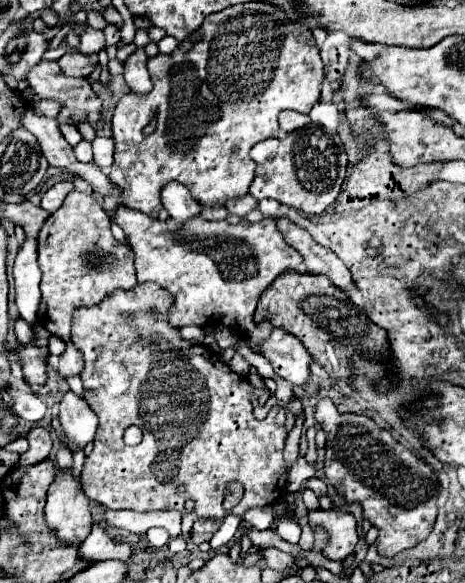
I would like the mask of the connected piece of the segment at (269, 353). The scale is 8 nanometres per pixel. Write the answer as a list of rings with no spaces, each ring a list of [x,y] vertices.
[[[275,327],[267,347],[265,347],[265,357],[271,361],[275,373],[293,385],[305,385],[309,381],[309,361],[311,355],[305,349],[299,339],[283,327]]]

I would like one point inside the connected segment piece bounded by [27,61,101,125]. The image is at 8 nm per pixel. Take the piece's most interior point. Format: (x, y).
(79, 103)

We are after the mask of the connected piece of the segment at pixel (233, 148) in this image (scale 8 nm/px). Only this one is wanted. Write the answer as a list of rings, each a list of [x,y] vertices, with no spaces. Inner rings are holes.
[[[247,1],[247,3],[239,3],[239,5],[231,5],[219,13],[211,13],[207,15],[207,19],[203,21],[203,25],[191,33],[185,41],[181,41],[177,45],[177,49],[169,55],[155,55],[147,61],[147,69],[153,81],[153,89],[149,93],[135,93],[129,91],[125,93],[115,111],[113,111],[113,119],[111,119],[111,131],[113,131],[113,139],[115,139],[115,161],[111,165],[111,173],[109,179],[111,183],[123,187],[123,205],[131,207],[131,209],[139,209],[141,213],[149,215],[149,217],[157,217],[157,213],[163,209],[161,205],[161,189],[171,183],[177,181],[181,185],[185,185],[191,191],[191,197],[205,207],[217,207],[217,205],[227,205],[229,201],[237,201],[241,197],[245,197],[249,193],[249,185],[255,177],[255,161],[249,157],[249,149],[269,137],[277,137],[279,135],[279,125],[277,125],[277,115],[283,109],[291,109],[291,111],[301,111],[301,113],[309,113],[311,107],[319,101],[319,89],[323,83],[323,61],[319,57],[319,49],[315,47],[315,41],[311,39],[311,31],[307,31],[307,27],[303,27],[301,23],[293,21],[287,17],[287,13],[273,5],[271,1]],[[151,121],[155,121],[155,131],[151,135],[143,135],[143,127],[149,125]]]

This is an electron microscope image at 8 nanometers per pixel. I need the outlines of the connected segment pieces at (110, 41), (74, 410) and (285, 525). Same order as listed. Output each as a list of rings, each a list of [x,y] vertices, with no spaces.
[[[107,23],[107,27],[103,29],[103,33],[105,33],[105,49],[111,47],[111,45],[115,45],[115,43],[121,39],[121,35],[119,35],[119,27],[113,25],[113,23]]]
[[[71,391],[59,403],[59,421],[67,439],[67,443],[63,443],[67,449],[83,449],[93,441],[97,431],[97,415],[81,397]]]
[[[283,521],[283,523],[279,523],[277,533],[281,539],[285,539],[289,543],[297,543],[299,535],[301,535],[301,527],[297,525],[297,521]]]

